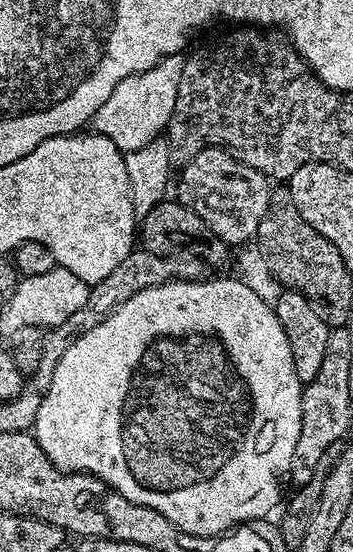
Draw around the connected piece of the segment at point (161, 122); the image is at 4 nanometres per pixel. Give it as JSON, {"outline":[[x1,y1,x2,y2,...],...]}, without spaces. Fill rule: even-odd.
{"outline":[[182,55,170,56,137,76,125,78,125,82,117,82,113,94,109,94,101,110,95,112,94,131,109,138,125,154,159,138,173,114,183,61]]}

